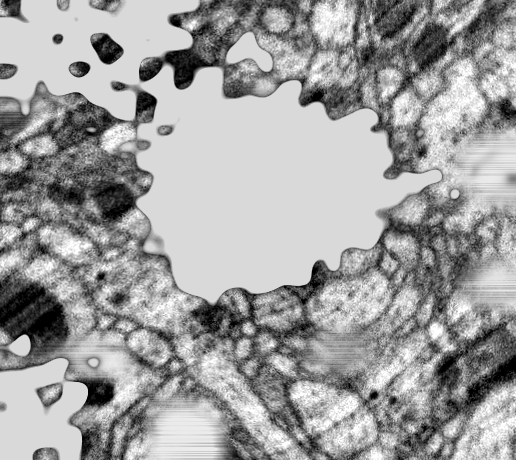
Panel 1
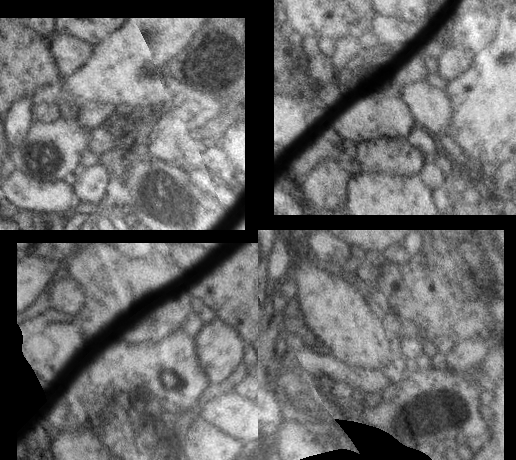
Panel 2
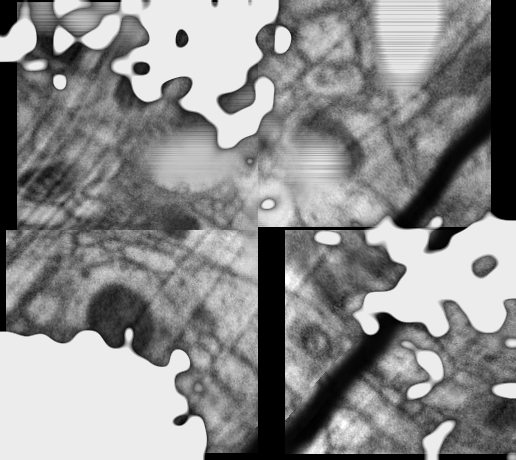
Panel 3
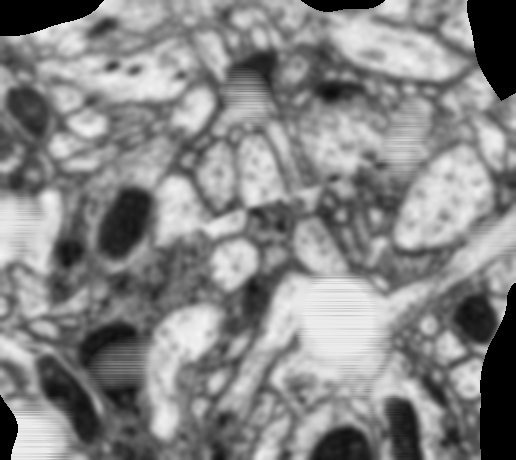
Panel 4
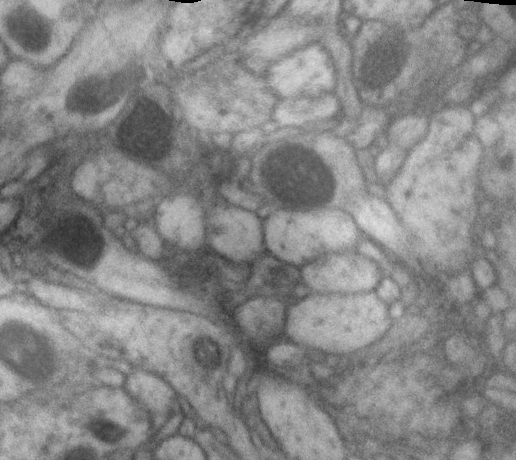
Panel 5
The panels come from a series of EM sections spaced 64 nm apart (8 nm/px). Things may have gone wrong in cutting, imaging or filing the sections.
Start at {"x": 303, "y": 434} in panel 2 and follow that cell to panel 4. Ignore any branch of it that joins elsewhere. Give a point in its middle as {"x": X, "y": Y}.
{"x": 506, "y": 274}

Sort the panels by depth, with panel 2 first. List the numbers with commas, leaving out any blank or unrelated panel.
2, 5, 3, 1, 4

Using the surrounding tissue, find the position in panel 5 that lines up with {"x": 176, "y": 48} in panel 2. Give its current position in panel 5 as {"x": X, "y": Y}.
{"x": 114, "y": 113}

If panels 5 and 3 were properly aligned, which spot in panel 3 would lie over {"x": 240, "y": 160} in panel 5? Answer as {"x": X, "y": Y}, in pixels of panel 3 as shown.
{"x": 271, "y": 123}

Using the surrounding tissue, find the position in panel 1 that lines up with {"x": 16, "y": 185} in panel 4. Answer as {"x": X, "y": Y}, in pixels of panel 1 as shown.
{"x": 360, "y": 35}

